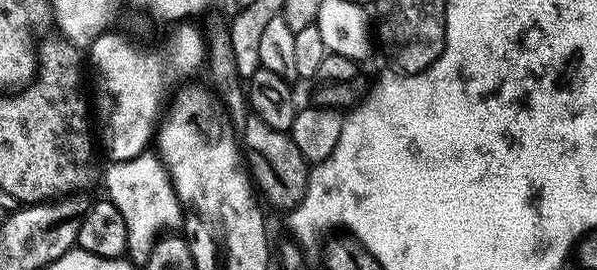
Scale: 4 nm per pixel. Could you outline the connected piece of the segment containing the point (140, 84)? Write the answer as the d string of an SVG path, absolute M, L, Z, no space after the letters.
M190 21L179 22L175 26L178 28L155 47L141 47L115 33L101 35L92 41L88 49L88 63L94 66L98 74L98 115L102 118L100 143L106 146L110 163L128 161L143 154L149 148L146 147L149 143L151 146L160 120L172 96L179 90L177 87L181 83L189 84L189 79L201 67L203 70L208 59L208 39L192 24Z

